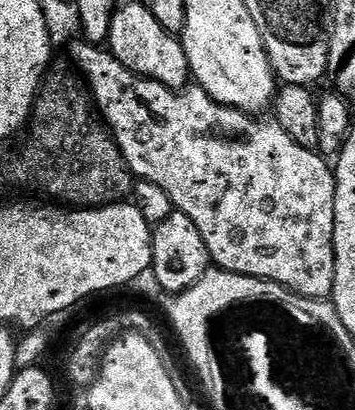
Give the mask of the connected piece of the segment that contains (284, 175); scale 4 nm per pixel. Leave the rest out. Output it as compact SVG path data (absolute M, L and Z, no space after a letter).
M86 40L78 41L71 46L72 64L70 65L87 83L87 89L91 91L98 113L106 122L111 135L115 137L115 143L123 153L123 159L127 161L132 175L140 182L157 184L157 188L162 188L168 194L175 208L185 212L185 216L189 216L189 220L197 224L197 232L201 232L201 240L205 240L209 248L212 263L222 270L239 273L241 276L276 282L303 298L330 299L335 292L335 171L330 165L327 167L328 159L322 153L301 148L301 144L294 142L275 121L262 122L264 120L262 117L252 117L240 110L221 105L217 100L213 100L213 96L206 94L198 84L188 85L182 92L170 90L165 88L165 84L157 84L125 68L125 64L121 64L121 60L117 60L117 56L113 56L110 49Z

